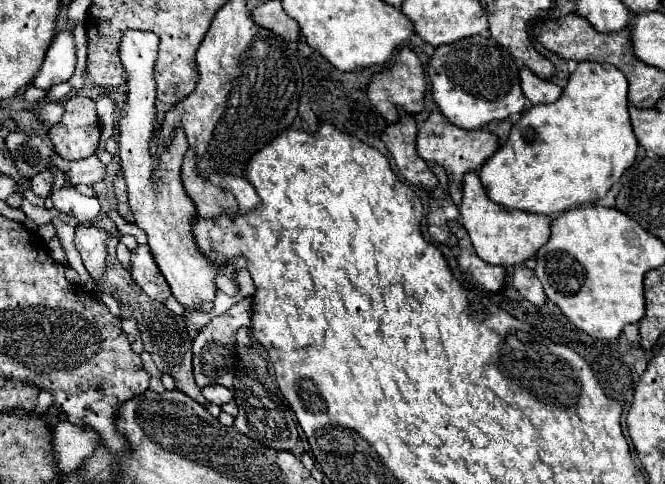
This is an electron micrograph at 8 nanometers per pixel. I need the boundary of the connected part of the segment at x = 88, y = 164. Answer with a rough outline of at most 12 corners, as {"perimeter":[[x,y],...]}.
{"perimeter":[[52,154],[52,164],[76,184],[94,184],[106,178],[98,156],[68,162]]}

